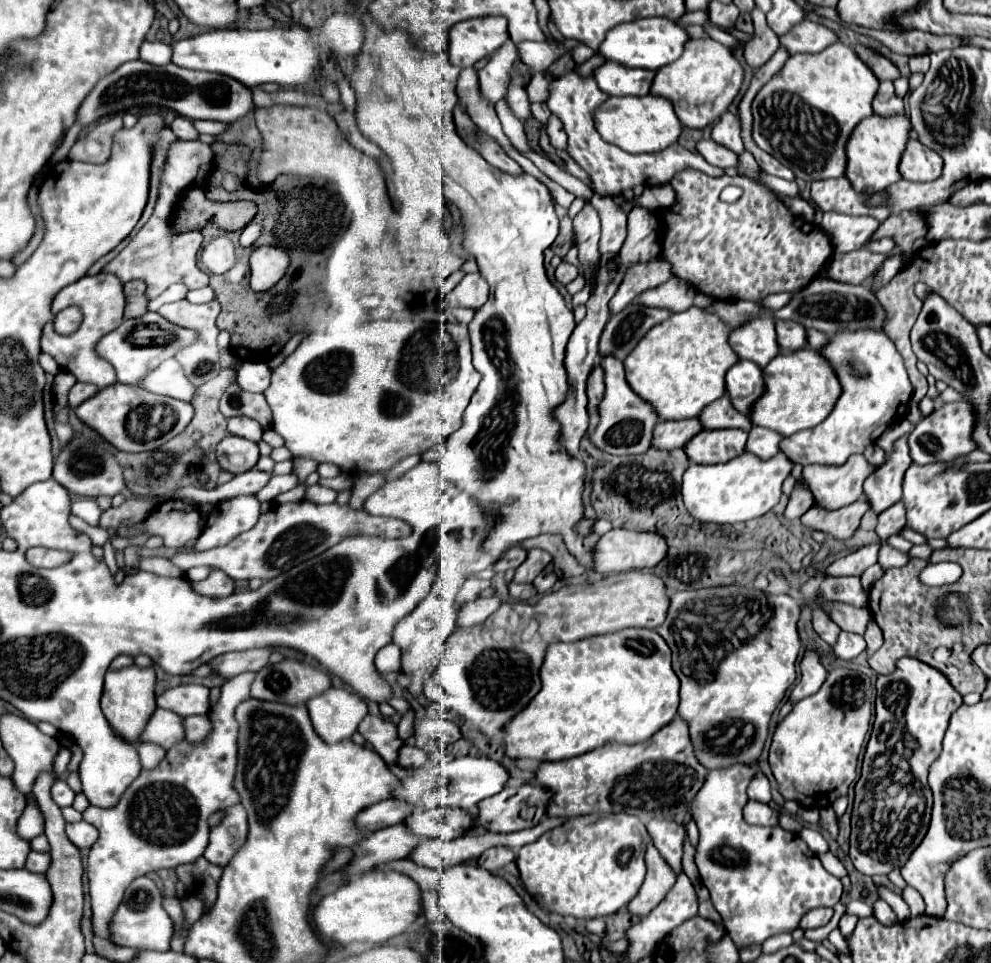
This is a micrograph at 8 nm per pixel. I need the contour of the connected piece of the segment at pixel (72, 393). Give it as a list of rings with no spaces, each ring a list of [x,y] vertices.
[[[77,382],[71,390],[69,390],[69,406],[77,408],[81,402],[85,402],[87,398],[91,398],[93,394],[97,394],[97,386],[95,384],[87,384],[87,382]]]

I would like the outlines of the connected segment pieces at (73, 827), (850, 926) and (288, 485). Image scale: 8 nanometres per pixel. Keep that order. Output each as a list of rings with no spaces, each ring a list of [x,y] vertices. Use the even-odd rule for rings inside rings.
[[[77,822],[77,824],[67,824],[67,838],[77,846],[77,848],[91,848],[97,840],[97,830],[95,826],[87,822]]]
[[[843,914],[841,922],[839,922],[839,930],[841,930],[841,934],[843,934],[843,936],[851,934],[851,930],[855,930],[857,920],[859,920],[859,918],[857,918],[855,914]]]
[[[285,474],[285,476],[271,476],[269,484],[259,490],[257,500],[259,502],[273,502],[281,492],[287,492],[297,486],[297,476],[295,474]]]

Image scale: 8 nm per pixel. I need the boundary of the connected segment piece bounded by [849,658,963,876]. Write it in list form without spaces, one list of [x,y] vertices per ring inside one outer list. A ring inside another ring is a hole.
[[[901,658],[893,674],[877,678],[875,688],[875,724],[867,744],[861,780],[855,784],[849,850],[853,866],[865,876],[889,874],[895,866],[901,868],[925,838],[933,808],[933,794],[927,784],[929,766],[941,754],[941,740],[951,714],[963,704],[963,696],[951,686],[945,674],[915,658]],[[905,736],[915,740],[915,748],[907,758],[907,766],[903,770],[893,770],[891,752]],[[879,756],[883,756],[883,764],[889,768],[883,776],[873,776]]]

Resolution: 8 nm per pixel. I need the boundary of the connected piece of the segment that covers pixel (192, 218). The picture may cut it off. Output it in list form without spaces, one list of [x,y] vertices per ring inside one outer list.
[[[193,188],[183,196],[177,210],[181,218],[179,226],[173,226],[176,232],[189,232],[201,230],[207,222],[215,222],[223,230],[243,230],[255,214],[257,206],[253,202],[211,202],[201,188]]]

